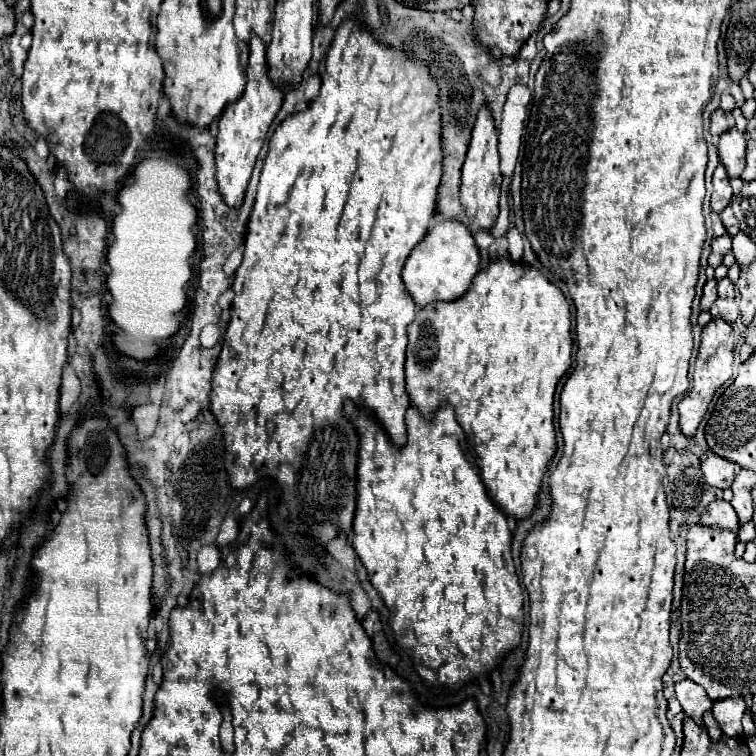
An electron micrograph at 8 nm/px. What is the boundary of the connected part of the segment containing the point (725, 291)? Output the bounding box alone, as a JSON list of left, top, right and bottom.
[718,277,734,299]

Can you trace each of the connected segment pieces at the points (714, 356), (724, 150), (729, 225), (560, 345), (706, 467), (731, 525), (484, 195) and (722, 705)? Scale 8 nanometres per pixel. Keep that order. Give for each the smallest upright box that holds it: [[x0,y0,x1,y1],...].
[[678,319,734,439],[718,127,746,179],[720,205,740,235],[406,257,572,519],[702,453,736,489],[700,499,740,535],[460,105,502,229],[712,697,746,737]]

